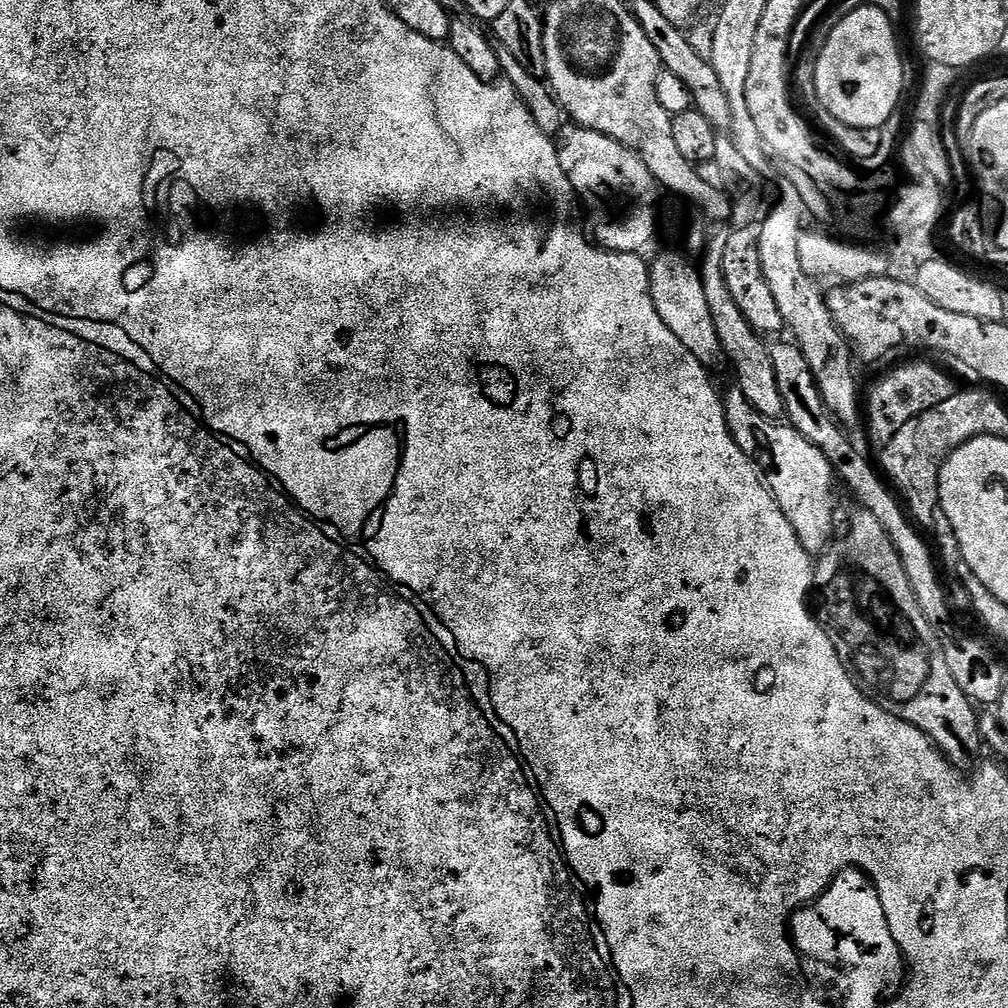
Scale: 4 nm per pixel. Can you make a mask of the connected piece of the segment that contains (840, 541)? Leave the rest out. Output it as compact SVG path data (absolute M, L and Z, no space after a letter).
M863 507L848 516L848 525L839 529L838 535L819 553L812 574L814 604L820 607L818 619L826 630L838 658L852 673L852 679L862 685L862 691L869 700L888 709L894 716L913 724L922 730L933 744L957 766L964 766L971 752L982 748L980 739L980 716L973 701L954 682L950 666L946 666L946 657L935 627L927 621L926 614L918 604L914 586L903 569L902 559L891 541L890 534L878 522L874 514Z

